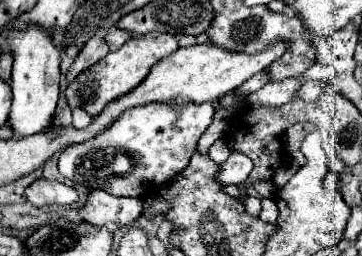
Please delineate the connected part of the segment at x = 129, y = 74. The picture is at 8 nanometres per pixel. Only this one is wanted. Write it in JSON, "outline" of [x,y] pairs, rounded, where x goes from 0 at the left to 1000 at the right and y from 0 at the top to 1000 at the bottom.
{"outline":[[[406,133],[406,141],[367,148],[367,164],[345,164],[345,180],[334,180],[318,203],[301,203],[290,227],[279,227],[279,242],[229,273],[202,320],[185,328],[185,344],[180,344],[185,406],[196,414],[196,430],[224,422],[246,453],[262,461],[268,445],[285,438],[285,422],[301,398],[356,367],[367,344],[378,344],[401,313],[401,297],[417,281],[417,266],[439,234],[472,219],[489,188],[494,188],[494,172],[472,133],[439,133],[439,141]]]}

